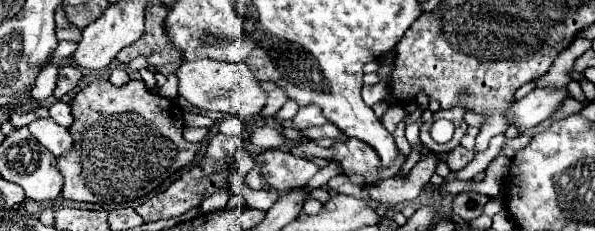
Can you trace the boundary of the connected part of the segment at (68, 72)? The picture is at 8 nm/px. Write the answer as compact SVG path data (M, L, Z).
M74 64L60 66L60 70L58 70L58 88L54 90L54 98L60 100L62 96L66 96L78 84L80 78L82 78L82 72L80 72L78 66L74 66Z

